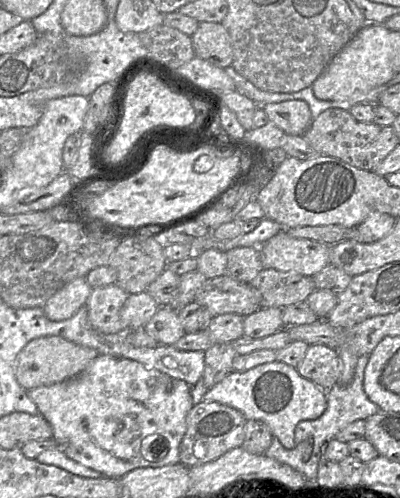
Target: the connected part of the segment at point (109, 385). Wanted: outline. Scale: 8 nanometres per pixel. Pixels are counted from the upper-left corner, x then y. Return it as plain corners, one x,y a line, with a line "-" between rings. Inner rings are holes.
98,355
79,374
52,385
26,390
53,429
56,448
76,462
109,478
121,478
136,468
155,468
179,463
179,446
187,429
187,416
193,402
191,387
142,363
112,355
-
141,446
147,446
145,458

